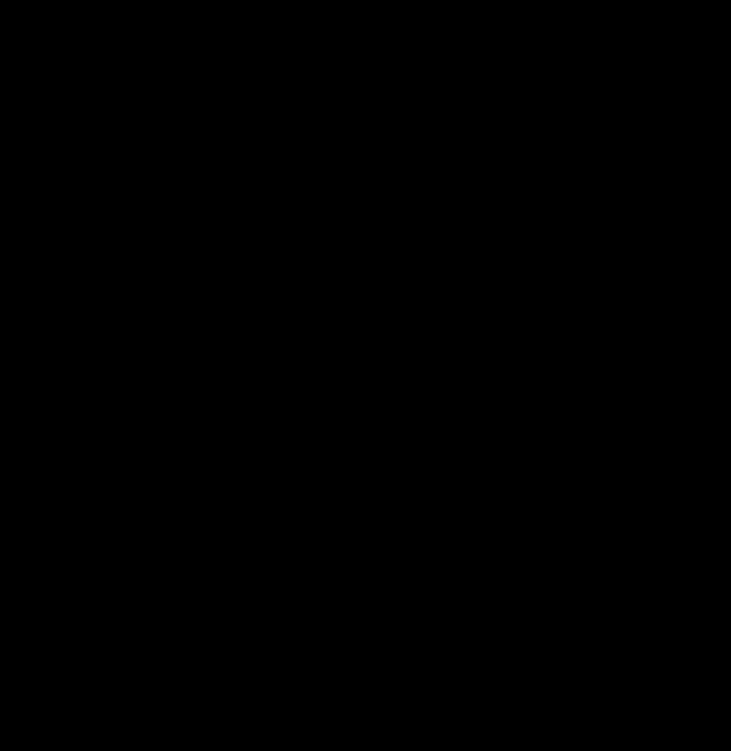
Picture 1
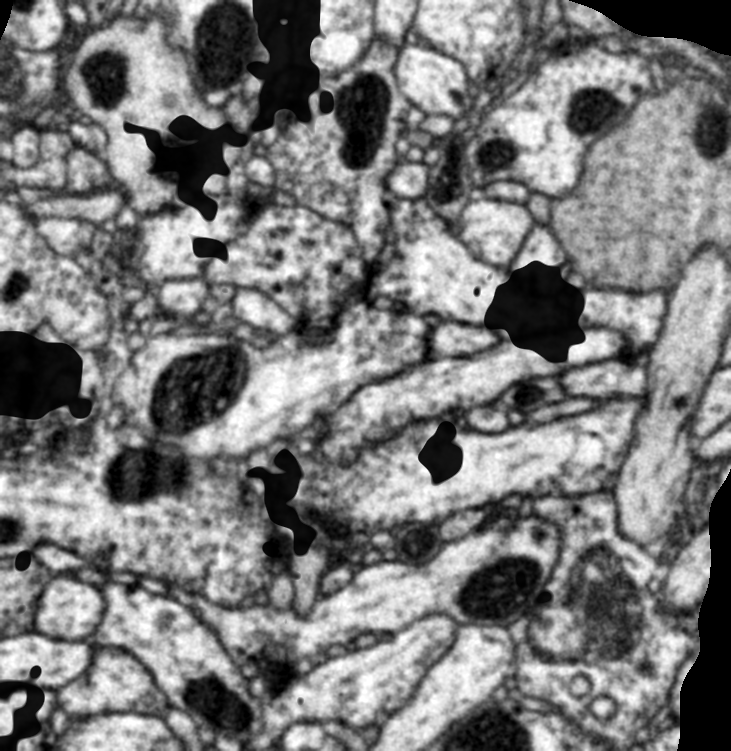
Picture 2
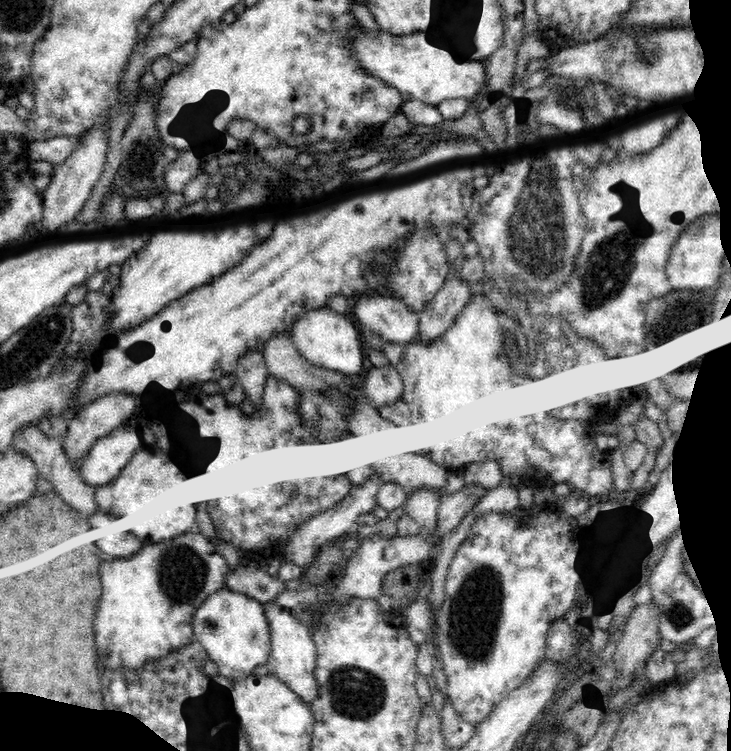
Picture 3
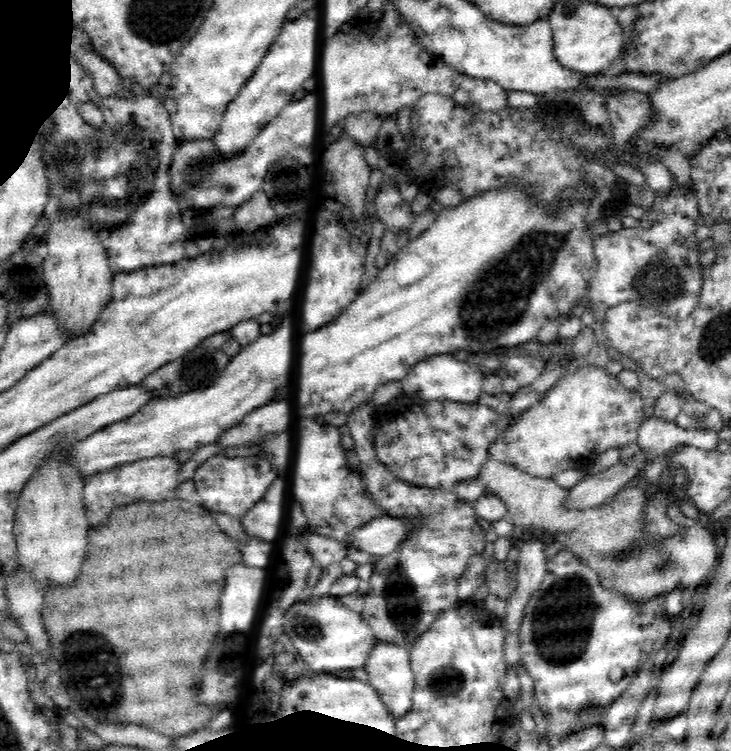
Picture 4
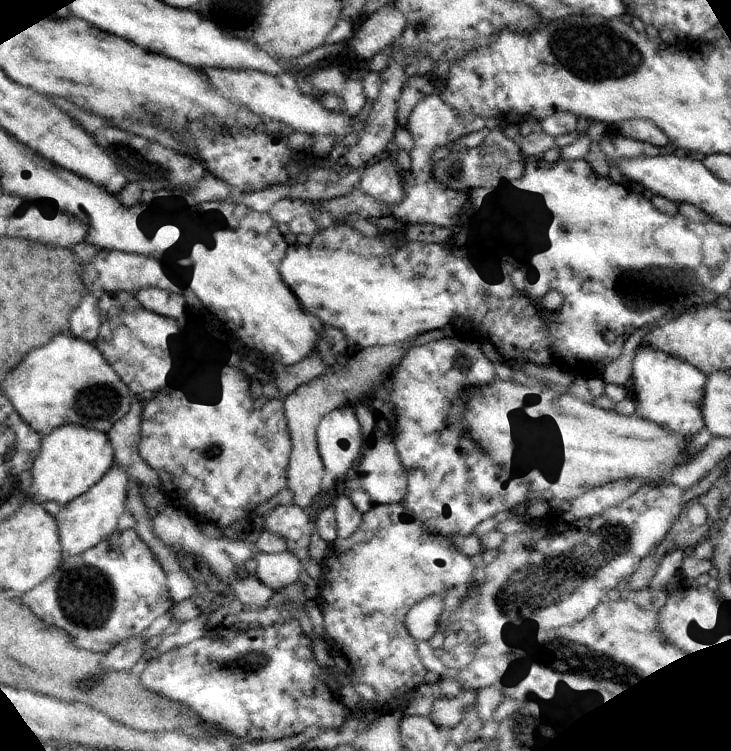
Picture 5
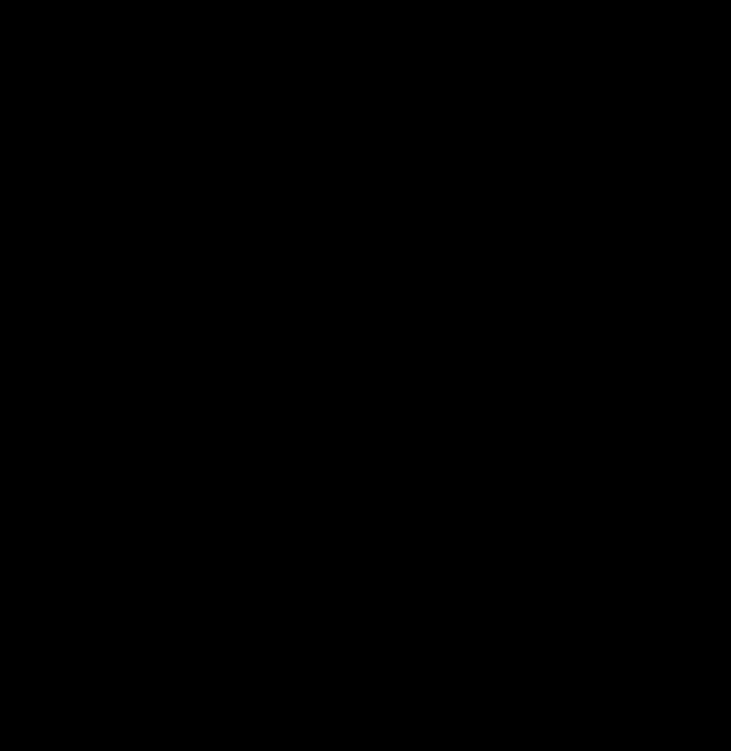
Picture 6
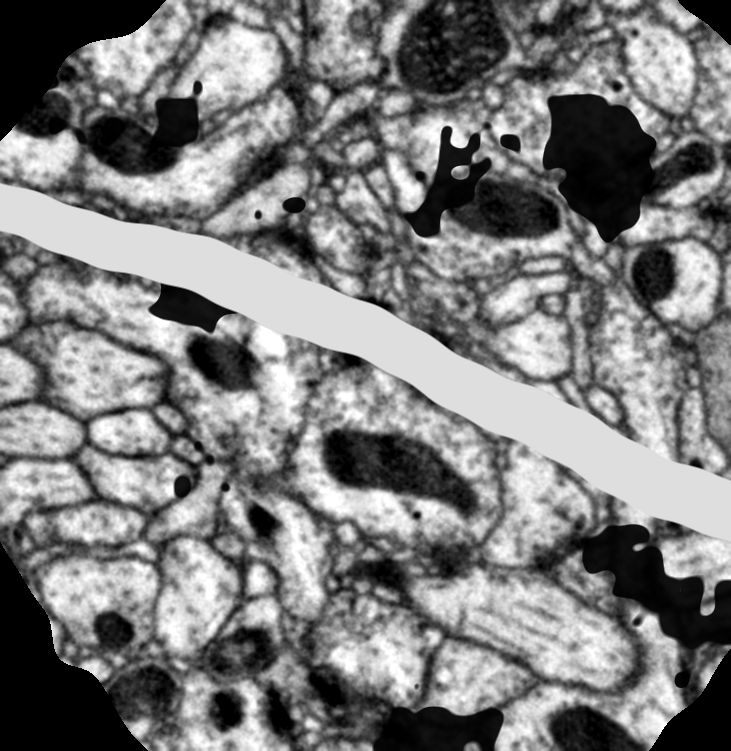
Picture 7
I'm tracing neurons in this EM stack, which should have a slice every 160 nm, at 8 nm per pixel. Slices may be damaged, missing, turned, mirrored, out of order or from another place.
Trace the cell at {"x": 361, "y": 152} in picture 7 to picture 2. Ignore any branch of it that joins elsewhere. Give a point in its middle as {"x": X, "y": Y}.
{"x": 184, "y": 296}

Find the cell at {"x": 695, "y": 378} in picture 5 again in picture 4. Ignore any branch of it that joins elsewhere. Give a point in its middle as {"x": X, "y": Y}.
{"x": 521, "y": 59}

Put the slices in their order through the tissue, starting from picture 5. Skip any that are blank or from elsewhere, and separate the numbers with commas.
5, 3, 4, 2, 7

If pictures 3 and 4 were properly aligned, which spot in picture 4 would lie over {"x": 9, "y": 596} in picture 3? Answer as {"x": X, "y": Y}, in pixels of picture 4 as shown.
{"x": 135, "y": 592}

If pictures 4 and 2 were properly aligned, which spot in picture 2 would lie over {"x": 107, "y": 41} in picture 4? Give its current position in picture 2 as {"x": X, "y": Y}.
{"x": 547, "y": 733}

